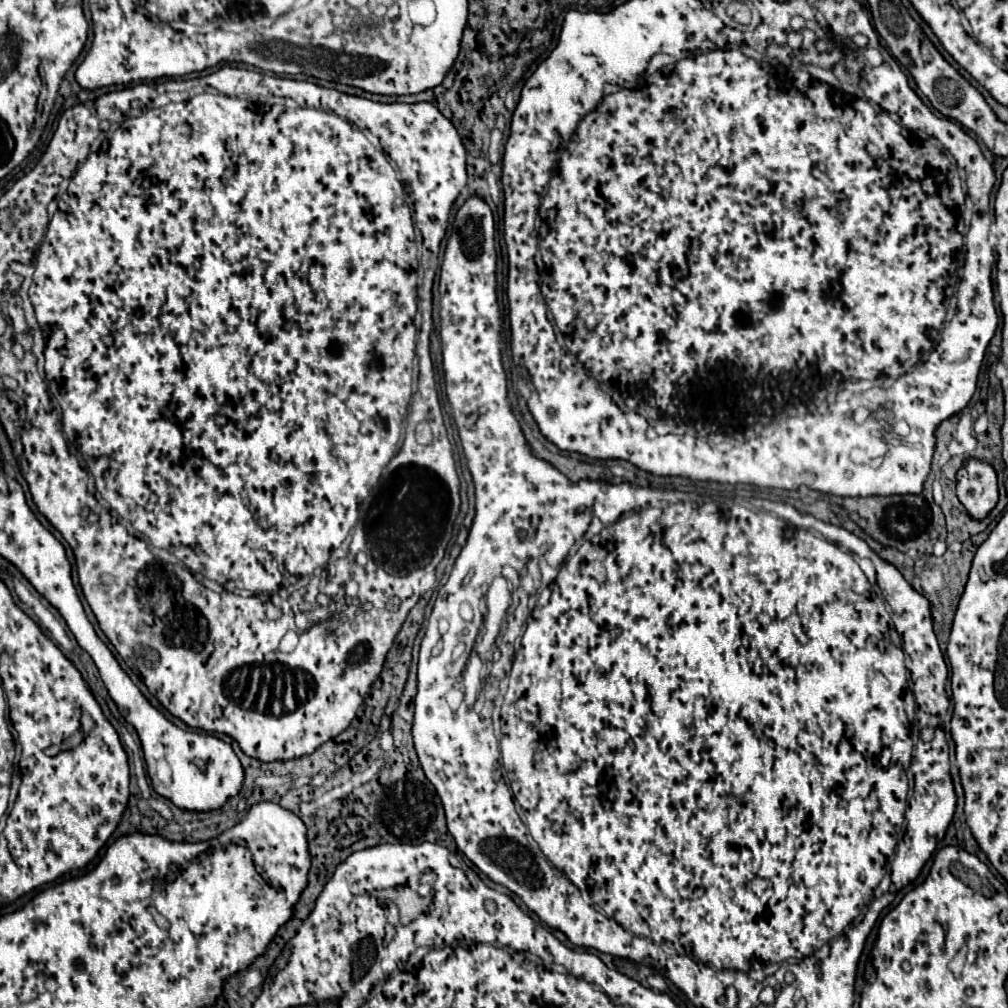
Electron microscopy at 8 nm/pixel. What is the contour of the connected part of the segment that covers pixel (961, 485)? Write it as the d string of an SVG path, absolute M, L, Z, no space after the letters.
M972 459L958 471L958 499L972 517L984 519L998 501L996 471L990 465Z

